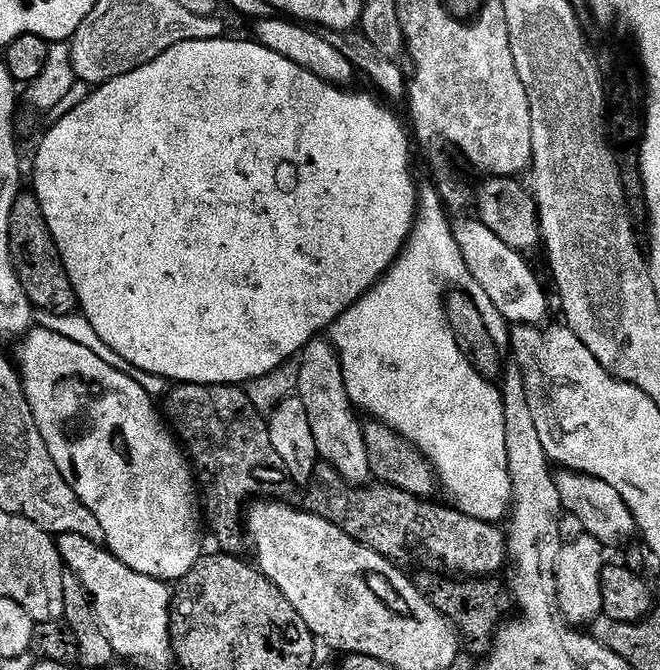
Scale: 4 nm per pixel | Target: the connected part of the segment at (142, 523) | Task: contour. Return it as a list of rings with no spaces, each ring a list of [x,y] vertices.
[[[50,326],[33,327],[32,331],[19,341],[18,347],[20,347],[20,360],[18,359],[20,379],[24,382],[24,392],[28,395],[34,422],[38,422],[38,430],[46,442],[46,450],[50,450],[50,458],[54,458],[54,466],[62,470],[62,478],[70,482],[74,494],[78,494],[78,498],[91,510],[94,518],[98,518],[98,526],[102,526],[104,544],[108,551],[113,552],[126,566],[130,566],[130,570],[138,570],[138,574],[146,574],[165,582],[180,581],[199,562],[202,555],[202,549],[200,549],[202,512],[198,507],[198,485],[194,479],[194,469],[174,433],[162,427],[154,397],[147,393],[134,378],[123,373],[122,370],[108,366],[93,351],[86,349],[80,343],[70,342],[70,338],[56,334]]]

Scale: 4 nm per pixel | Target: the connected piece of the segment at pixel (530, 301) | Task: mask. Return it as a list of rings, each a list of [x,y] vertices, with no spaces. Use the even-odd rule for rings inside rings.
[[[464,216],[461,220],[458,218],[452,220],[452,229],[454,230],[454,238],[458,242],[458,250],[462,250],[462,258],[466,258],[466,266],[468,267],[467,275],[472,276],[472,280],[478,287],[484,291],[484,296],[490,303],[496,307],[496,312],[504,320],[509,320],[509,325],[517,324],[535,324],[543,325],[544,320],[548,316],[548,296],[544,293],[544,284],[536,277],[534,269],[528,265],[529,257],[522,252],[516,252],[510,246],[506,246],[506,242],[502,242],[502,238],[498,238],[498,234],[494,234],[494,230],[490,230],[490,226],[486,226],[480,219]]]

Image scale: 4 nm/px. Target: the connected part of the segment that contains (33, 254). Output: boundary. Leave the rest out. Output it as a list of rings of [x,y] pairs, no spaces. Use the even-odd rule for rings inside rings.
[[[28,190],[21,191],[14,202],[14,210],[10,210],[10,254],[18,282],[22,282],[22,290],[26,290],[26,298],[30,298],[33,309],[40,311],[41,308],[41,313],[59,316],[70,316],[77,311],[74,286],[70,274],[66,274],[54,234],[50,234],[50,226],[46,226],[46,214],[42,214],[36,195]]]

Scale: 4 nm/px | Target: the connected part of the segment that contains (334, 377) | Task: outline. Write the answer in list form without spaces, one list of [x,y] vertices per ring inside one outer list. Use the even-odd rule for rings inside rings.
[[[324,338],[311,340],[304,347],[304,351],[300,353],[298,363],[300,363],[300,373],[294,376],[294,388],[300,397],[302,406],[306,406],[306,415],[310,417],[310,430],[314,430],[314,446],[318,446],[320,460],[329,464],[334,470],[338,470],[340,477],[347,480],[348,483],[357,486],[367,485],[373,479],[373,474],[370,466],[370,454],[366,454],[364,424],[362,420],[359,420],[361,417],[346,390],[340,355],[336,352],[335,344]]]

